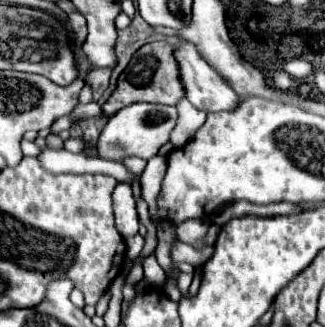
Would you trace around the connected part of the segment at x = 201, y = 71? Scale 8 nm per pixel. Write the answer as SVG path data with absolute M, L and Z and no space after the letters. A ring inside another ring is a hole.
M182 43L176 49L186 99L200 111L234 111L240 97L230 85L200 57L192 43Z

